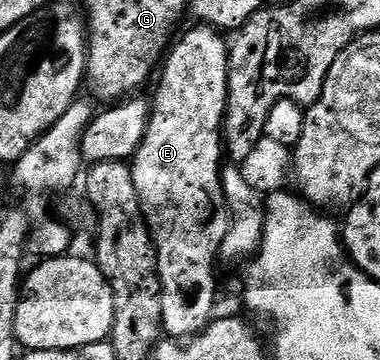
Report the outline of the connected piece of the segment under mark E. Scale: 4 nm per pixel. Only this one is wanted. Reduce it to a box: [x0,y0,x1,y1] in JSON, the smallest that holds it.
[130,23,232,339]

